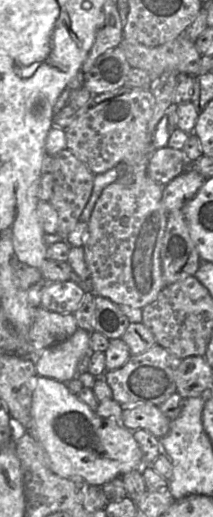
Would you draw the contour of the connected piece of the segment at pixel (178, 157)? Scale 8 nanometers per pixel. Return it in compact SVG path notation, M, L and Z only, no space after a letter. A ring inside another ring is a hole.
M162 147L151 154L147 174L157 183L166 185L189 169L190 164L182 150Z

